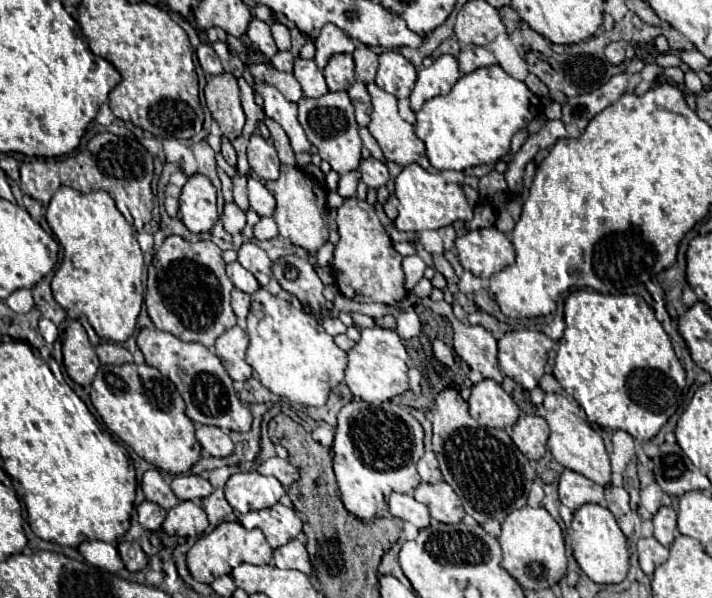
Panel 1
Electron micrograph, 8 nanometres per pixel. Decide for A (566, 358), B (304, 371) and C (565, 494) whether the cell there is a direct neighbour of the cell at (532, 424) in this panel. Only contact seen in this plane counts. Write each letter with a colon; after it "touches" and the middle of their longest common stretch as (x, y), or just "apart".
A: apart
B: apart
C: apart

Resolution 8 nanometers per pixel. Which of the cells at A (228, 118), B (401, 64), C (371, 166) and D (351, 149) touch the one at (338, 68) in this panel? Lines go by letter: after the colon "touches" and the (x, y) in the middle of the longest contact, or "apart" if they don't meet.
A: apart
B: apart
C: apart
D: touches (337, 90)

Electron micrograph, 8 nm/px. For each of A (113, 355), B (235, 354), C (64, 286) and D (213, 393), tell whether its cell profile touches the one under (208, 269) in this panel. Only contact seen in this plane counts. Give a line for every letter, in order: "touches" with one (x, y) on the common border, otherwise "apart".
A: apart
B: touches (221, 334)
C: touches (146, 284)
D: touches (182, 339)

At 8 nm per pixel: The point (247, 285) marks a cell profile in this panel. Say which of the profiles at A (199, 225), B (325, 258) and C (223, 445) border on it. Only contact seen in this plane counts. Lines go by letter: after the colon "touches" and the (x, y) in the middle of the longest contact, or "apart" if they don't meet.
A: apart
B: apart
C: apart

